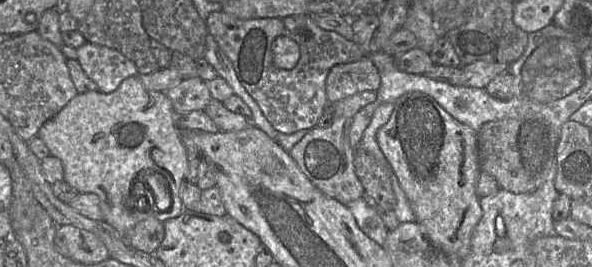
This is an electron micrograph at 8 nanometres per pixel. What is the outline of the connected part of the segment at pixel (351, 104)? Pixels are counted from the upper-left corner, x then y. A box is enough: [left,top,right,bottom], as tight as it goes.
[289,91,377,205]

